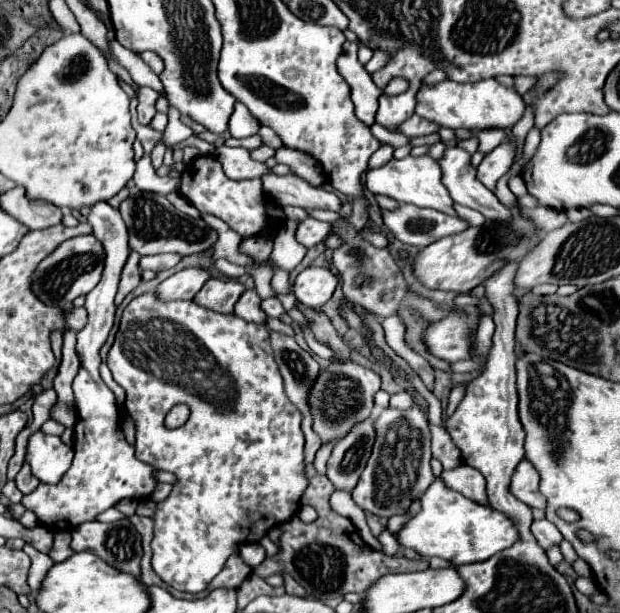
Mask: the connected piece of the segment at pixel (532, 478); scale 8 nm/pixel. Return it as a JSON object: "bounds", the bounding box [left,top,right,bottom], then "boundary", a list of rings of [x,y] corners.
{"bounds":[510,459,546,509],"boundary":[[[524,459],[520,463],[520,467],[516,469],[516,473],[512,477],[510,491],[518,499],[522,499],[526,505],[546,509],[546,499],[540,493],[540,475],[538,475],[538,471],[532,467],[532,463],[528,459]]]}

